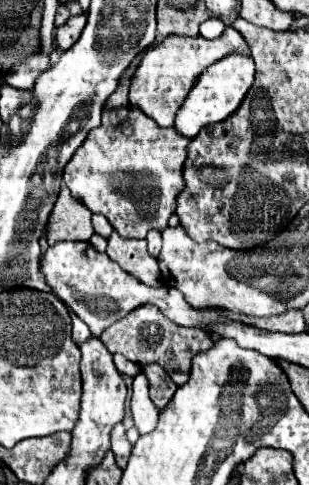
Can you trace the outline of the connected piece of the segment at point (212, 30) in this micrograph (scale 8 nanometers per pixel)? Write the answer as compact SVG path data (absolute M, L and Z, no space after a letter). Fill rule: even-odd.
M211 17L211 19L207 19L207 21L201 25L201 35L203 35L203 37L209 37L209 39L215 39L223 29L225 29L225 25L223 25L219 19Z

